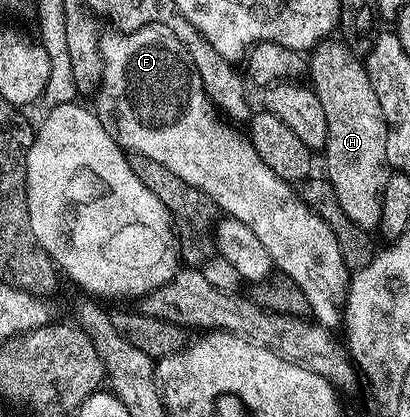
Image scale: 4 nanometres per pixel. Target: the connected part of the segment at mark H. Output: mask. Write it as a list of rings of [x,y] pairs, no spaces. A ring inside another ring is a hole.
[[[326,38],[308,53],[307,80],[323,105],[323,114],[327,114],[327,140],[323,149],[324,175],[335,190],[335,198],[339,198],[339,206],[343,206],[343,214],[347,214],[347,218],[351,218],[355,226],[366,230],[376,229],[381,223],[381,195],[387,179],[385,159],[389,128],[385,124],[379,98],[375,98],[375,90],[371,86],[371,78],[362,57],[356,56],[340,39]]]

